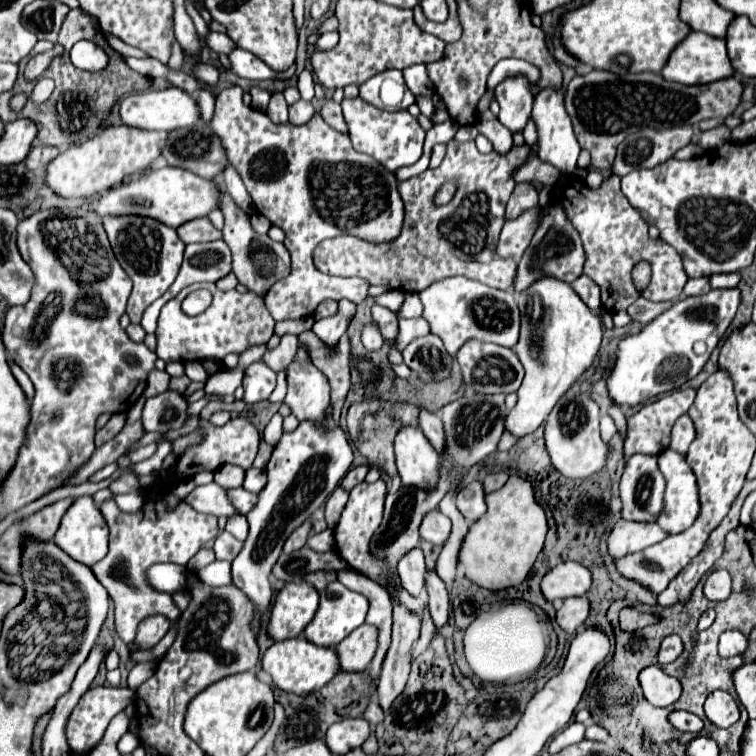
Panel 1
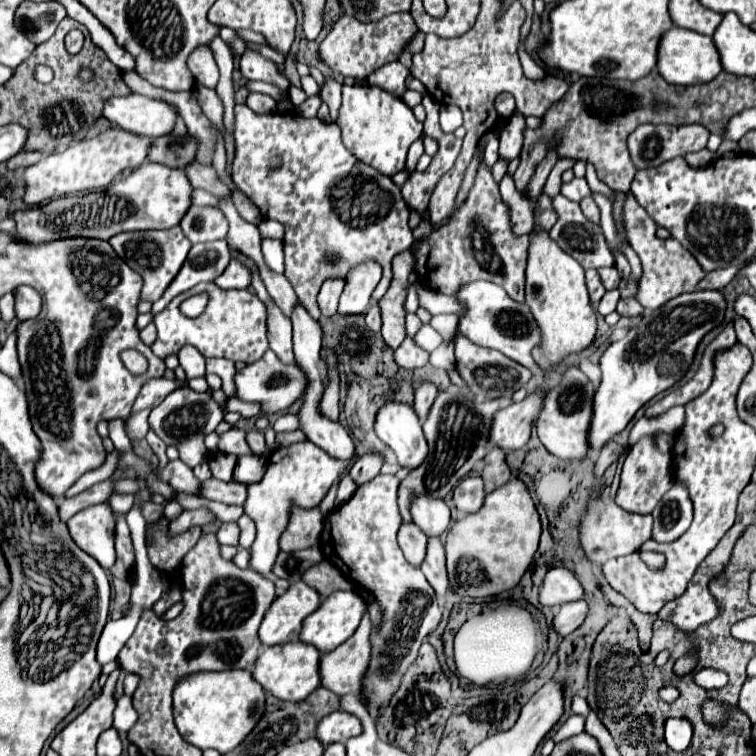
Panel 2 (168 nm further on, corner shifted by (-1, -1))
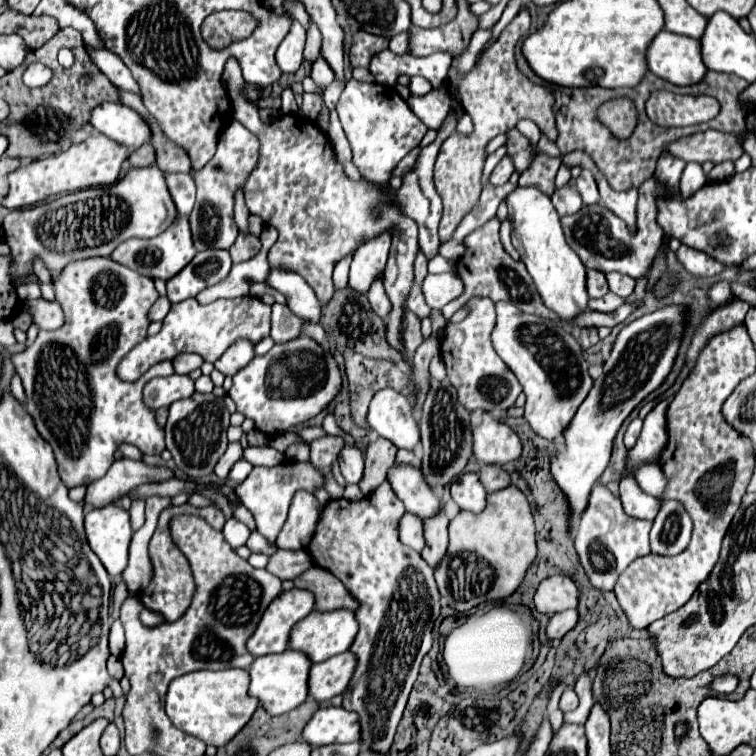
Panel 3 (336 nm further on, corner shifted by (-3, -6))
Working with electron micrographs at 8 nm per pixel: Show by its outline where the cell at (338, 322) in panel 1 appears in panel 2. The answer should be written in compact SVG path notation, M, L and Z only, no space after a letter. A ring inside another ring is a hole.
M367 261L349 271L345 289L339 299L339 315L361 315L369 307L369 297L381 279L381 267L375 261Z

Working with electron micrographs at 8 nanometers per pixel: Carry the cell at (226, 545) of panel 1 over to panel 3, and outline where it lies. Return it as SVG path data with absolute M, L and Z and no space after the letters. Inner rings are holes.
M231 516L231 518L225 522L225 526L223 526L223 536L225 536L225 540L227 540L233 548L243 546L243 544L247 542L249 534L251 534L251 530L249 530L243 522L235 520L233 516Z

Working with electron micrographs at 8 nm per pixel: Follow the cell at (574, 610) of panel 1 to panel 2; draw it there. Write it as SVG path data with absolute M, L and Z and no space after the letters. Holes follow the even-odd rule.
M581 599L581 601L573 601L573 603L565 603L561 605L559 613L555 615L553 619L553 627L559 635L569 635L573 633L575 629L579 629L587 617L587 603Z

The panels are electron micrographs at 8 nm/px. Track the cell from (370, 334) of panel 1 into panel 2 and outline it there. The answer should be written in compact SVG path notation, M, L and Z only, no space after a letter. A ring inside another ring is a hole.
M377 301L371 303L371 309L365 313L365 323L371 331L379 331L381 329L381 315L379 315L379 307Z

